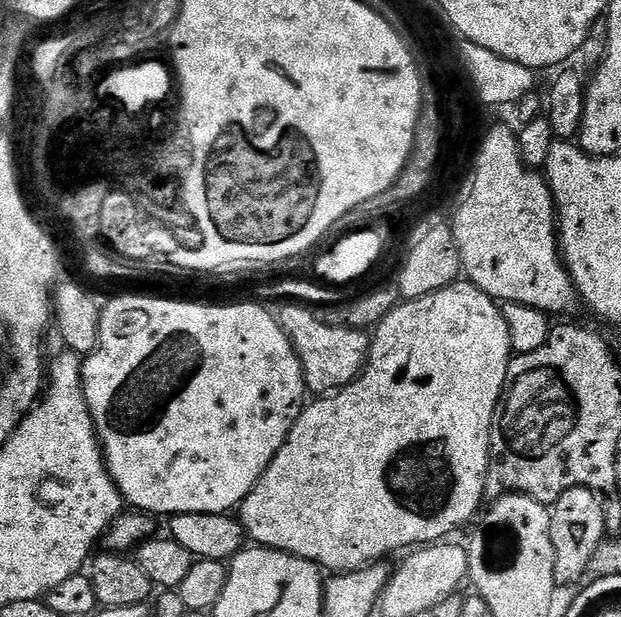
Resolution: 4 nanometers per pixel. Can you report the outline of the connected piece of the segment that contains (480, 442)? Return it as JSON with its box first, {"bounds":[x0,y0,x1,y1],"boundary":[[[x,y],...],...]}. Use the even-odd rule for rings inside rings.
{"bounds":[238,282,513,574],"boundary":[[[457,282],[434,294],[426,294],[417,300],[404,300],[397,304],[395,310],[386,314],[384,321],[376,325],[370,340],[368,360],[359,376],[350,381],[348,387],[338,388],[331,394],[313,399],[316,401],[309,408],[308,405],[301,407],[300,417],[294,422],[282,450],[278,450],[278,454],[272,459],[252,493],[240,504],[238,519],[244,528],[245,537],[253,545],[273,548],[309,560],[325,573],[339,574],[367,568],[369,564],[388,558],[384,556],[398,551],[399,548],[412,550],[417,546],[435,545],[451,537],[448,535],[455,528],[468,523],[471,525],[486,500],[488,465],[493,461],[492,430],[496,422],[496,413],[502,403],[508,365],[511,364],[513,355],[510,330],[506,326],[501,305],[482,290],[478,290],[478,286]]]}

